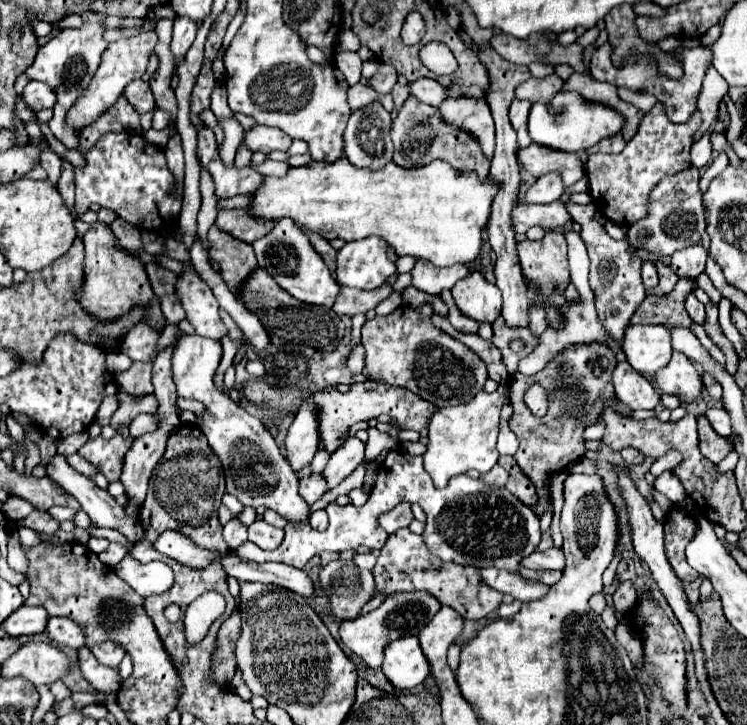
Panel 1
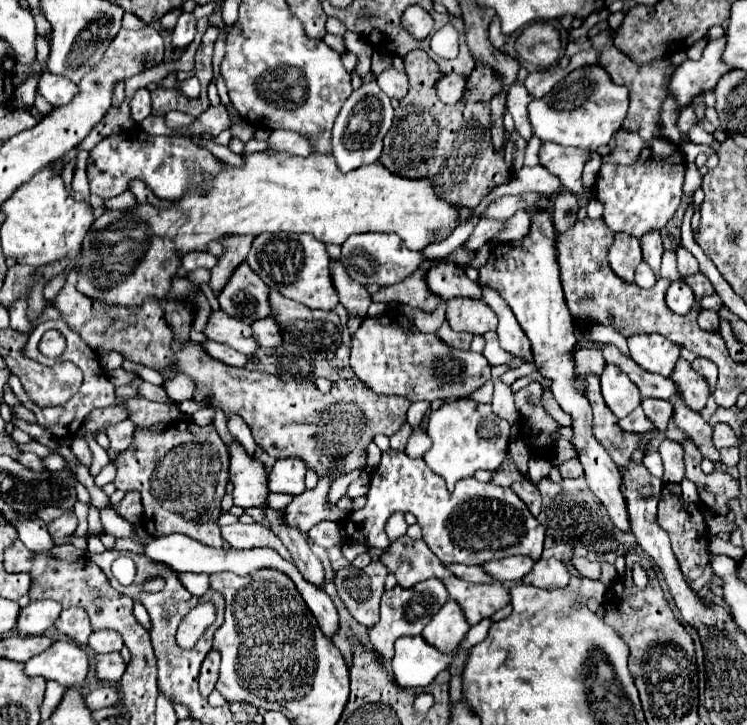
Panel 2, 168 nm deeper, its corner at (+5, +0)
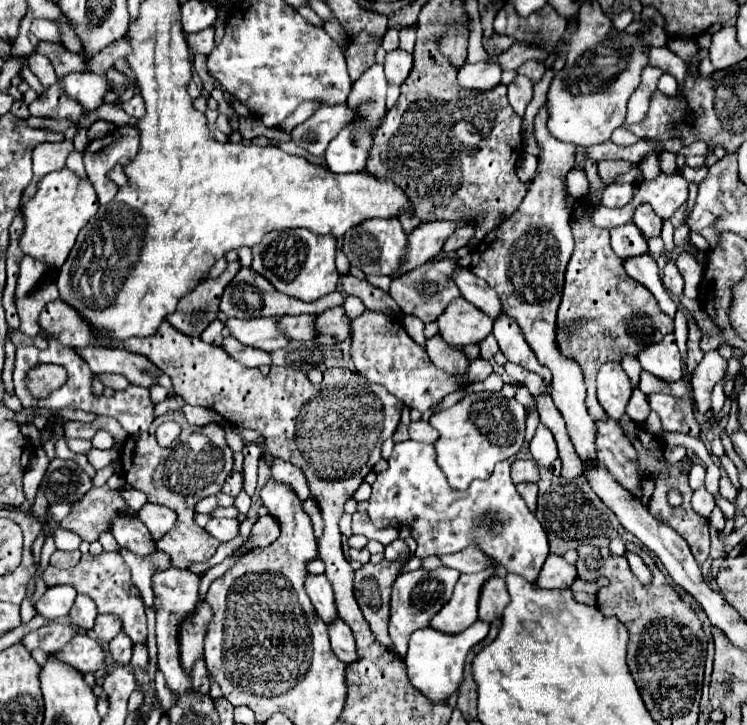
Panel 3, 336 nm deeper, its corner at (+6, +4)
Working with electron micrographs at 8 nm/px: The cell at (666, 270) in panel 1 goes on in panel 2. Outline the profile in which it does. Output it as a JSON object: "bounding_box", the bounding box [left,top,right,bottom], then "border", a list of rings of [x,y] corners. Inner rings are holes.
{"bounding_box":[640,229,662,273],"border":[[[654,229],[654,233],[646,233],[646,237],[640,237],[644,261],[658,273],[660,271],[660,259],[662,259],[662,237],[660,231]]]}

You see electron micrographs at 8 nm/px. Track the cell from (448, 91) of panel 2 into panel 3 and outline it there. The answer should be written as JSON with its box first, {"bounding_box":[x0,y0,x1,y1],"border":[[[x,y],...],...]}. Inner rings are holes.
{"bounding_box":[457,63,501,91],"border":[[[465,63],[457,71],[457,83],[463,89],[473,89],[473,91],[489,91],[495,89],[499,83],[501,67],[497,63]]]}

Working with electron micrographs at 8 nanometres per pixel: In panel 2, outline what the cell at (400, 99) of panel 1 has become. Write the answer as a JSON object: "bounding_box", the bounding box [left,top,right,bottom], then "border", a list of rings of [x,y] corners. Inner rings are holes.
{"bounding_box":[376,67,408,99],"border":[[[388,67],[376,77],[380,89],[392,97],[392,99],[402,99],[408,93],[408,77],[402,71],[396,71],[394,67]]]}

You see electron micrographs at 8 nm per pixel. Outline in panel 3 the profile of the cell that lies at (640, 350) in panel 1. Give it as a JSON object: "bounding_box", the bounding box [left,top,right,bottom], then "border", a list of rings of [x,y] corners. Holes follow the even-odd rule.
{"bounding_box":[637,335,681,381],"border":[[[665,335],[659,343],[647,345],[637,355],[641,367],[663,381],[681,379],[681,357],[675,343],[675,335]]]}

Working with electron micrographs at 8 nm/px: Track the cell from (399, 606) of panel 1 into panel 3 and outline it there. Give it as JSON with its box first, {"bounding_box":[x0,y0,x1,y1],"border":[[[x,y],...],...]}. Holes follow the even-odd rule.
{"bounding_box":[389,567,459,659],"border":[[[441,567],[435,571],[417,569],[397,577],[391,589],[391,617],[389,617],[389,637],[395,645],[395,655],[399,655],[401,659],[405,657],[405,649],[411,633],[417,629],[429,627],[429,621],[433,619],[433,615],[439,613],[441,607],[449,601],[457,579],[459,579],[459,573],[447,567]]]}

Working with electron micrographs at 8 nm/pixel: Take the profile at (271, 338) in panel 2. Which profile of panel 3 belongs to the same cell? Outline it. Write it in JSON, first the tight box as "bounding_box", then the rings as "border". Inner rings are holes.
{"bounding_box":[277,315,315,341],"border":[[[285,315],[279,319],[277,327],[289,337],[289,341],[307,341],[315,337],[315,327],[313,327],[313,315]]]}

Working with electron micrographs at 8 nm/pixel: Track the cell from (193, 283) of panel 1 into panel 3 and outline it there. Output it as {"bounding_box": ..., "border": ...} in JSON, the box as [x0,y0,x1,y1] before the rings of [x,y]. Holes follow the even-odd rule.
{"bounding_box":[225,317,287,351],"border":[[[259,317],[259,319],[227,319],[225,327],[231,331],[231,337],[243,345],[275,351],[287,345],[287,337],[277,329],[279,317]]]}

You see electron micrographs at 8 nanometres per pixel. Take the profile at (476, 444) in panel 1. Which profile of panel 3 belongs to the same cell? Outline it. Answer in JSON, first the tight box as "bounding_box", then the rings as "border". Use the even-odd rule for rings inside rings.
{"bounding_box":[429,393,525,489],"border":[[[471,393],[453,407],[431,415],[429,423],[439,431],[439,439],[435,441],[439,469],[445,473],[453,489],[467,489],[473,479],[489,477],[493,473],[495,463],[513,457],[521,449],[525,435],[525,409],[515,399],[505,399],[501,393]]]}

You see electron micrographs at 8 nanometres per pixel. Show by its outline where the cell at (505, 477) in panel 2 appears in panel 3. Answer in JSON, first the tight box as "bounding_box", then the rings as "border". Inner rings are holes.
{"bounding_box":[511,461,539,483],"border":[[[513,461],[511,465],[511,479],[513,483],[523,483],[523,481],[531,481],[531,483],[537,483],[539,479],[539,469],[537,469],[537,463],[535,461]]]}

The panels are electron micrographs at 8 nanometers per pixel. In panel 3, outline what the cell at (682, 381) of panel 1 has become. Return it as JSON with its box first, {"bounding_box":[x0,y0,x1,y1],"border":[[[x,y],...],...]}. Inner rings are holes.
{"bounding_box":[691,351,727,413],"border":[[[707,351],[703,361],[691,373],[695,407],[699,413],[705,413],[711,409],[711,389],[725,375],[725,371],[727,371],[727,361],[721,359],[717,351]]]}

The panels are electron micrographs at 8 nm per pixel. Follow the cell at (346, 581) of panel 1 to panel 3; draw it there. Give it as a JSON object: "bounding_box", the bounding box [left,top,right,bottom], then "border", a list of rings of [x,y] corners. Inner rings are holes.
{"bounding_box":[355,561,401,649],"border":[[[381,561],[379,565],[367,563],[355,571],[355,599],[373,631],[377,641],[393,649],[393,643],[387,635],[387,621],[389,621],[389,595],[391,585],[397,579],[401,563]]]}

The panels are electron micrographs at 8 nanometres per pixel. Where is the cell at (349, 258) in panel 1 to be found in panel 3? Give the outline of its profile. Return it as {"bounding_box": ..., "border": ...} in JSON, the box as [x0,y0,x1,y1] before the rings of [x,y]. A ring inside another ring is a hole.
{"bounding_box":[343,219,407,277],"border":[[[397,219],[365,221],[357,225],[357,229],[351,229],[349,233],[345,233],[345,239],[343,239],[343,253],[347,255],[349,263],[359,267],[367,275],[393,277],[397,271],[401,271],[405,263],[405,249],[407,249],[407,233],[403,231]]]}

